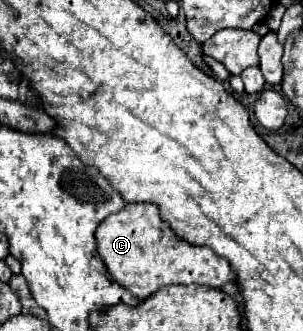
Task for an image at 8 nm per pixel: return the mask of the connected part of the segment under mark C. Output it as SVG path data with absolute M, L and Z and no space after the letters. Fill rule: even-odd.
M127 203L121 211L105 217L95 229L97 251L111 273L111 277L137 299L145 299L165 285L209 285L221 287L233 283L235 275L227 259L215 255L207 247L191 245L177 239L167 221L157 215L157 205L153 203Z

